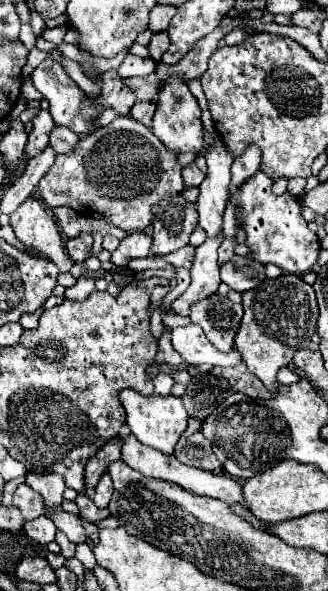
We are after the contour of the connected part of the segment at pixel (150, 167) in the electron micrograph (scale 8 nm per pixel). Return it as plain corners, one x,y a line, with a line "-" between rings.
116,118
90,136
82,136
70,152
56,154
56,162
40,180
38,192
48,206
70,206
80,214
118,224
126,232
142,232
152,224
152,206
166,196
180,194
182,188
178,154
170,152
144,124

